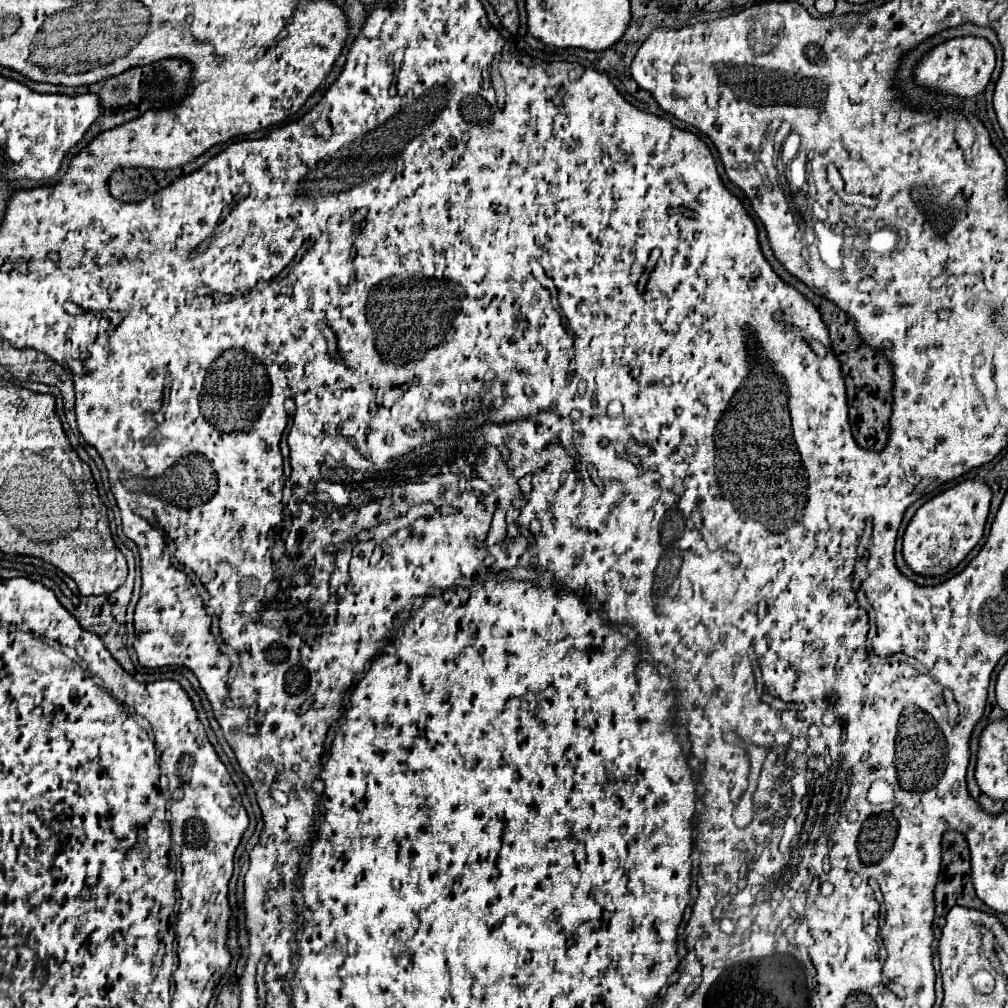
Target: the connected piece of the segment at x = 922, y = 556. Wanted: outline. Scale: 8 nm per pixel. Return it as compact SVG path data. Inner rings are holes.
M964 480L922 504L902 540L902 554L910 570L922 576L942 576L956 568L982 538L990 498L992 492L984 482Z

